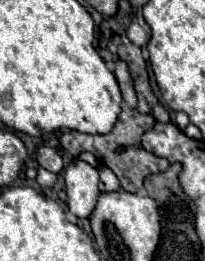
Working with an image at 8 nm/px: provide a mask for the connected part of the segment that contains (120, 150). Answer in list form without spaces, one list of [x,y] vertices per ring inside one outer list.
[[[117,61],[115,77],[117,77],[117,83],[119,83],[121,93],[123,93],[123,107],[121,107],[121,115],[117,119],[113,131],[107,135],[89,135],[89,133],[65,129],[63,135],[59,137],[59,141],[61,141],[61,147],[73,157],[77,157],[83,151],[91,151],[103,165],[107,165],[117,175],[117,179],[125,191],[137,193],[143,187],[143,181],[147,175],[165,171],[169,167],[169,163],[141,147],[141,135],[153,127],[155,119],[153,119],[153,115],[141,115],[137,111],[137,97],[135,97],[135,89],[133,89],[133,79],[129,75],[125,61]]]

